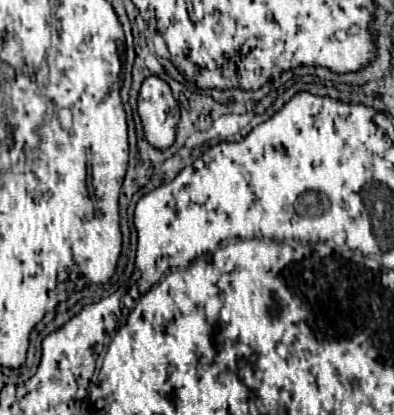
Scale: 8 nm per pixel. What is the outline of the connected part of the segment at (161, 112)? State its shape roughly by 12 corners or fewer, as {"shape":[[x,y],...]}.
{"shape":[[148,76],[138,94],[146,140],[174,144],[180,108],[166,80]]}

